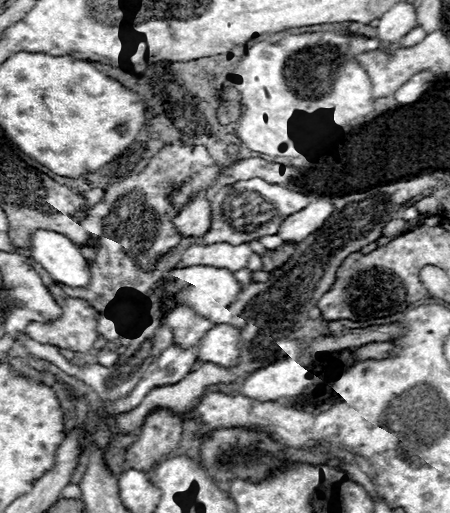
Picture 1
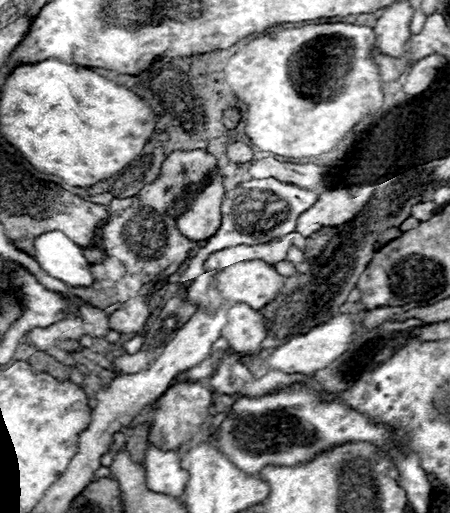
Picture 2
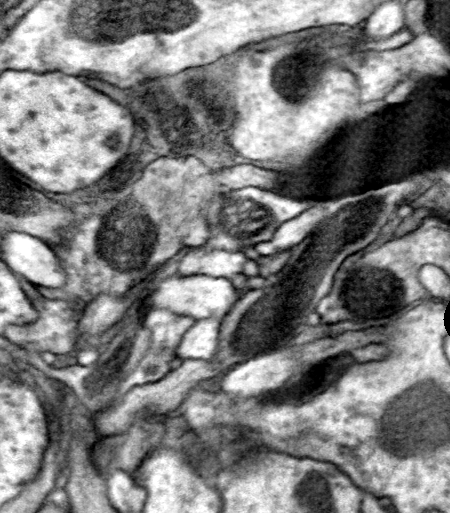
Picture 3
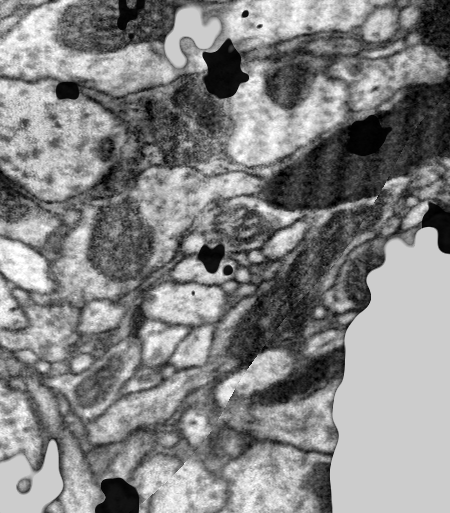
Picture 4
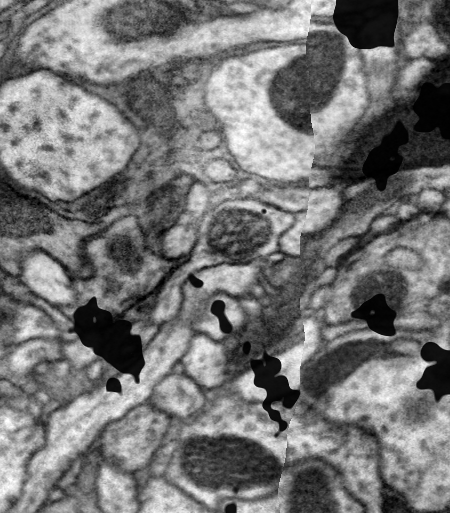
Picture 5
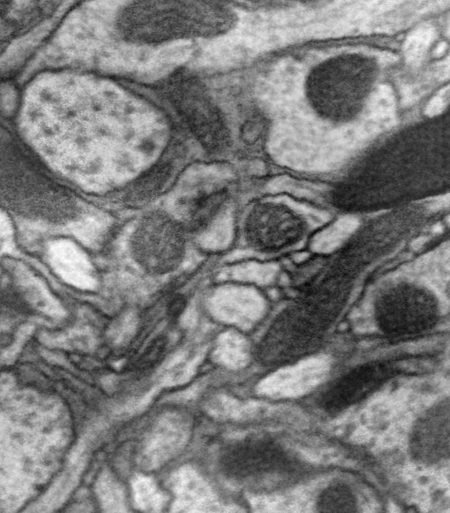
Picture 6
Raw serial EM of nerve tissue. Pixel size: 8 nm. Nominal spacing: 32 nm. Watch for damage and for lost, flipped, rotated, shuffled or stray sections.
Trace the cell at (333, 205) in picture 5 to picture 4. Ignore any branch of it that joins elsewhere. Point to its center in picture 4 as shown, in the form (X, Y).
(287, 239)

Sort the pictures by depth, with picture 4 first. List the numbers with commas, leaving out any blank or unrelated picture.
4, 3, 1, 6, 2, 5

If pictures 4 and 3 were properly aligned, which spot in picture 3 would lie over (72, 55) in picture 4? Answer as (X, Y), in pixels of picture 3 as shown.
(79, 47)

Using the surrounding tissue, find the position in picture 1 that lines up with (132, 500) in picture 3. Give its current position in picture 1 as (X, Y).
(145, 501)

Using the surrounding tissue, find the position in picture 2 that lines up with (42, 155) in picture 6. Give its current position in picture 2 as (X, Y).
(25, 151)

